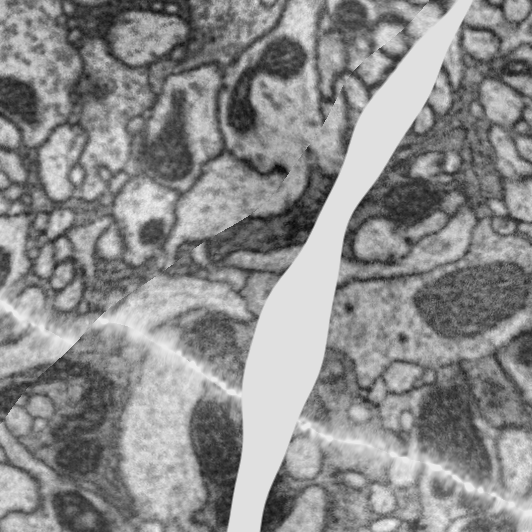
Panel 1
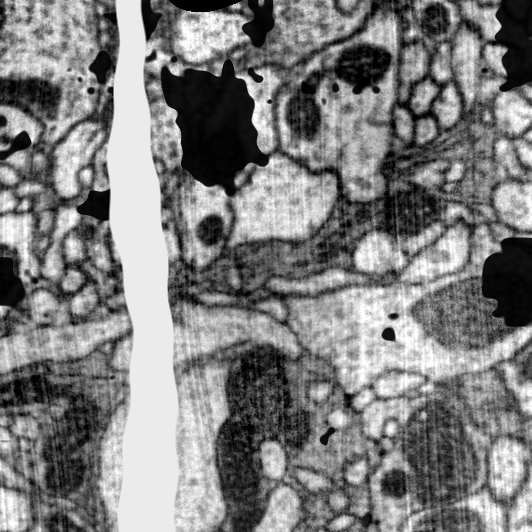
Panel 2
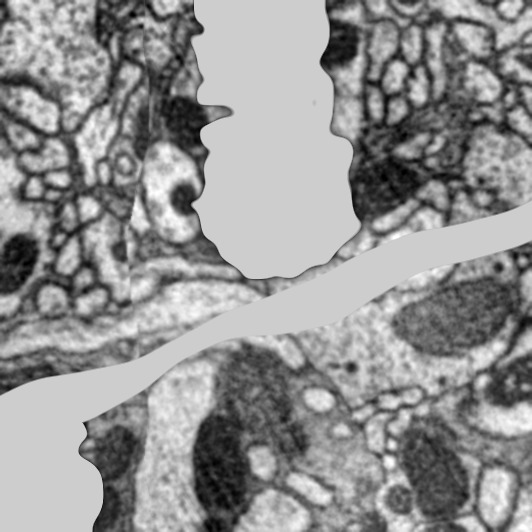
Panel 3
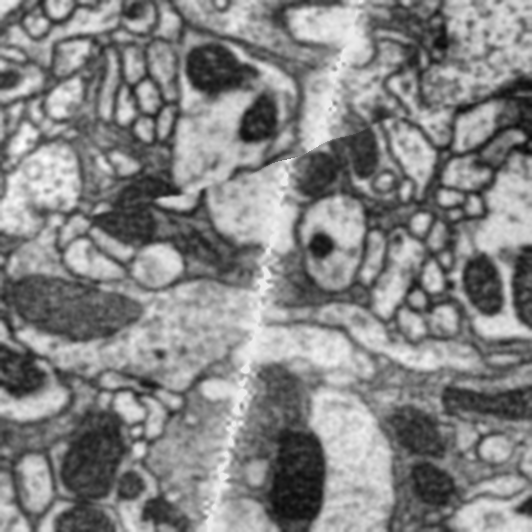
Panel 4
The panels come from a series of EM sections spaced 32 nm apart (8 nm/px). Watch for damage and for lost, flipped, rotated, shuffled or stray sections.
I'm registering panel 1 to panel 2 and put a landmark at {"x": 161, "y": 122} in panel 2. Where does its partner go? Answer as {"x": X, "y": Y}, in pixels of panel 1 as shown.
{"x": 105, "y": 126}

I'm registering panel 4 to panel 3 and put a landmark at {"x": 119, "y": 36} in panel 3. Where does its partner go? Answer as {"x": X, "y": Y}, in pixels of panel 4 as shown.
{"x": 416, "y": 50}

